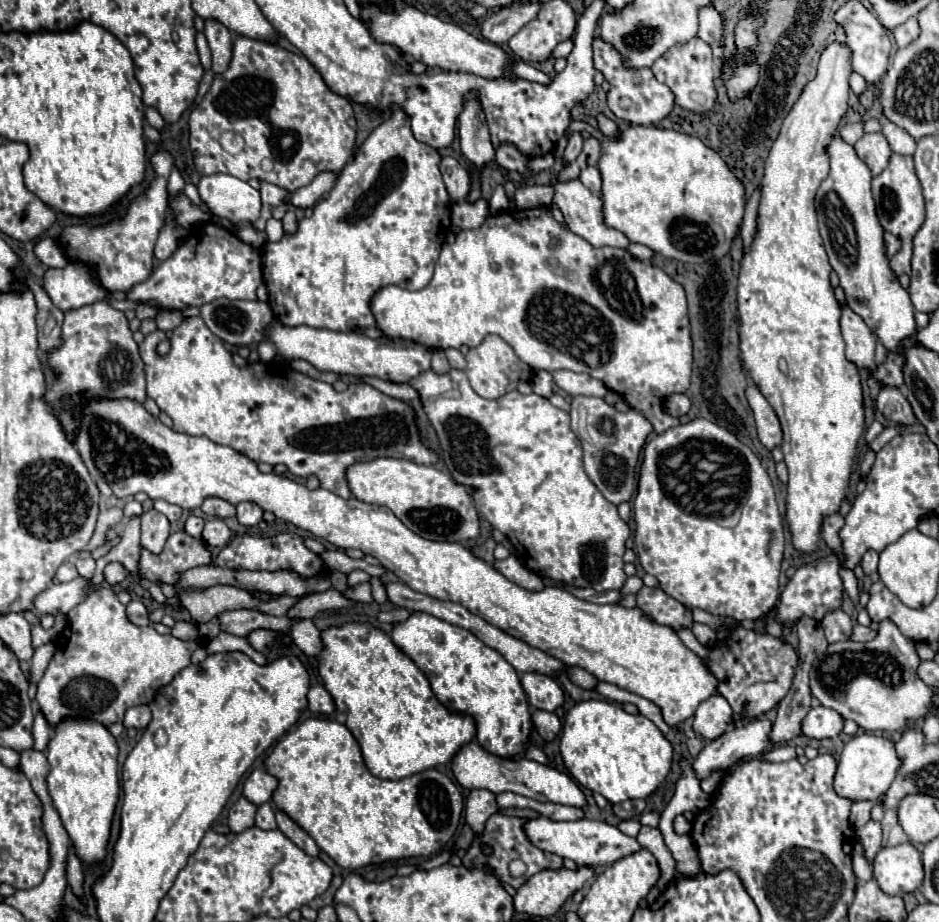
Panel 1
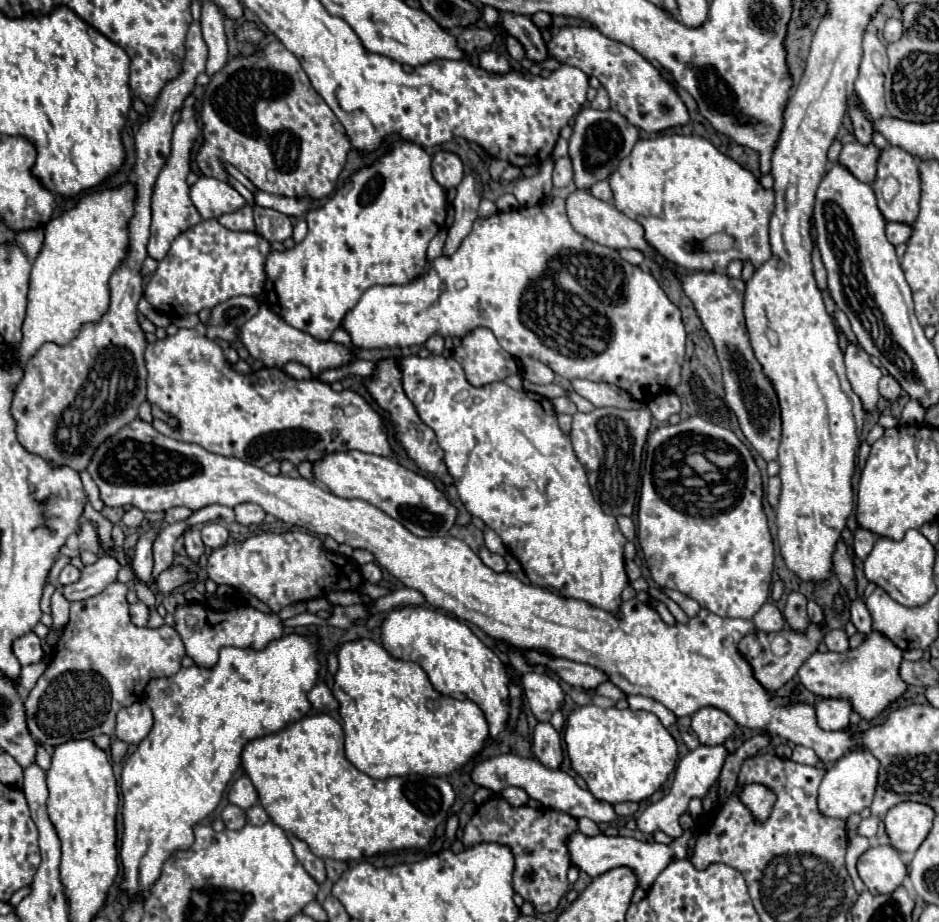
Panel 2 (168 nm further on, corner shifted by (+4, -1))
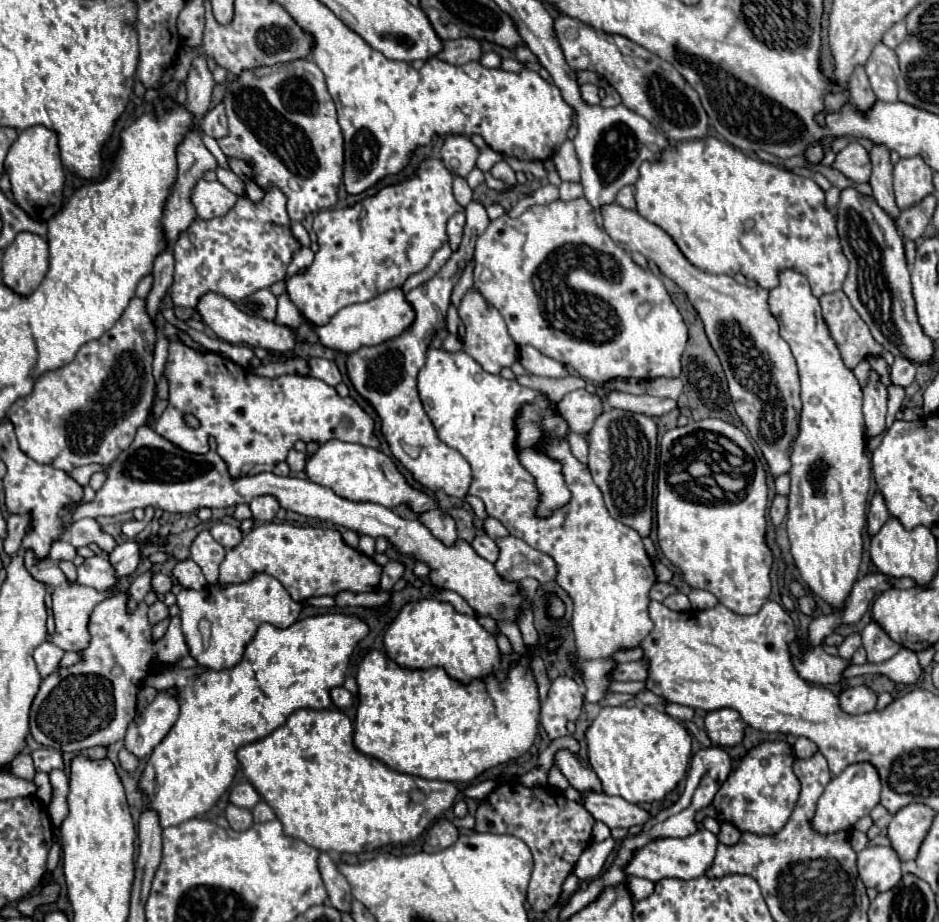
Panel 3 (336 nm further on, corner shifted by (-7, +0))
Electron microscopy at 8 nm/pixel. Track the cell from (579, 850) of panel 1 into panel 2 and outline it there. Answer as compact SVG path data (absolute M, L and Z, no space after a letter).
M694 828L684 830L684 834L680 838L676 838L676 840L672 840L670 844L642 842L642 840L636 840L636 838L604 836L604 834L588 838L588 836L580 834L580 832L576 832L576 834L570 836L568 850L570 850L570 856L572 856L572 864L578 866L580 870L584 870L586 874L590 874L592 878L600 876L600 874L604 874L604 872L608 872L612 868L628 866L636 874L638 884L644 890L648 890L652 886L652 882L656 880L656 876L668 866L668 862L672 862L672 860L690 860L692 858L692 850L694 850L696 838L698 838L698 832Z

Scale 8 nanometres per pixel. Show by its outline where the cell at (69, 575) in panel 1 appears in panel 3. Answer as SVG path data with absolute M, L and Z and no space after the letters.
M95 555L91 559L85 559L85 563L77 569L77 583L103 591L113 587L117 579L111 569L111 563L101 555Z

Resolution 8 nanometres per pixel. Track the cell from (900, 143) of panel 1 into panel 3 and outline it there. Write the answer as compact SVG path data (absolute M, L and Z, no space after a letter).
M879 43L865 63L865 71L879 101L897 101L899 63L893 49Z

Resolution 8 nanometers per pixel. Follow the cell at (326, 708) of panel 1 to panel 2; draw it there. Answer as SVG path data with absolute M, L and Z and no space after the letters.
M324 682L316 684L316 686L308 692L308 700L312 702L312 706L314 706L318 712L332 712L332 710L336 710L336 708L340 706L338 700L332 696L332 690L330 690Z

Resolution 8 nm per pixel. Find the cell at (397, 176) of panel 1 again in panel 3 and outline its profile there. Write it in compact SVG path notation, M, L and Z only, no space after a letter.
M425 159L417 171L399 183L385 185L373 197L357 201L345 209L323 209L313 219L313 231L317 233L319 251L305 273L295 273L287 279L287 293L303 317L321 327L327 325L337 311L347 305L369 301L379 293L401 287L413 273L419 273L431 261L431 255L447 241L447 219L461 207L451 191L451 173L445 169L441 159Z

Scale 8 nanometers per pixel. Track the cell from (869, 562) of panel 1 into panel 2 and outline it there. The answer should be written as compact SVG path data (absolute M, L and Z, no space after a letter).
M858 526L858 530L854 532L854 552L856 552L856 556L860 560L864 560L870 554L874 542L876 542L876 536L870 530L864 530L862 526Z

